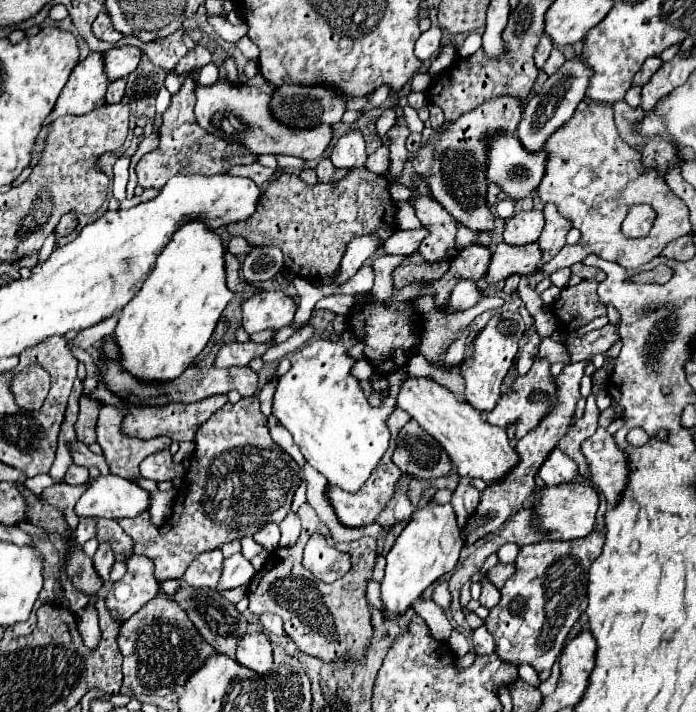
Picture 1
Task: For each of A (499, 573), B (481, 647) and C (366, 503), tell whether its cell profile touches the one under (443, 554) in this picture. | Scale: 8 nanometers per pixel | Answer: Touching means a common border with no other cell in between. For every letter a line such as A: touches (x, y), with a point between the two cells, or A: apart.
A: apart
B: apart
C: apart

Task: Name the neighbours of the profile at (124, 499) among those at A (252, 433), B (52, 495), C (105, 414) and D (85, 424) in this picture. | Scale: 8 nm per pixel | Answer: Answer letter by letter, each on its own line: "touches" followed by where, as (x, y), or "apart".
A: touches (133, 516)
B: touches (81, 495)
C: touches (121, 476)
D: apart

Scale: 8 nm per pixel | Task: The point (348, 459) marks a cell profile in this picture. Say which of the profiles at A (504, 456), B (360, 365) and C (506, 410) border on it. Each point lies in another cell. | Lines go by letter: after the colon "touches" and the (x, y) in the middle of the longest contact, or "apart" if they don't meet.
A: touches (397, 393)
B: touches (351, 373)
C: apart

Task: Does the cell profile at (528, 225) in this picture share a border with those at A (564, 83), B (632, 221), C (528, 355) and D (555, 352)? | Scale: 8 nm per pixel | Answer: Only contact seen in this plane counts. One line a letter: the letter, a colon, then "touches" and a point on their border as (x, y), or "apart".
A: apart
B: apart
C: apart
D: apart

